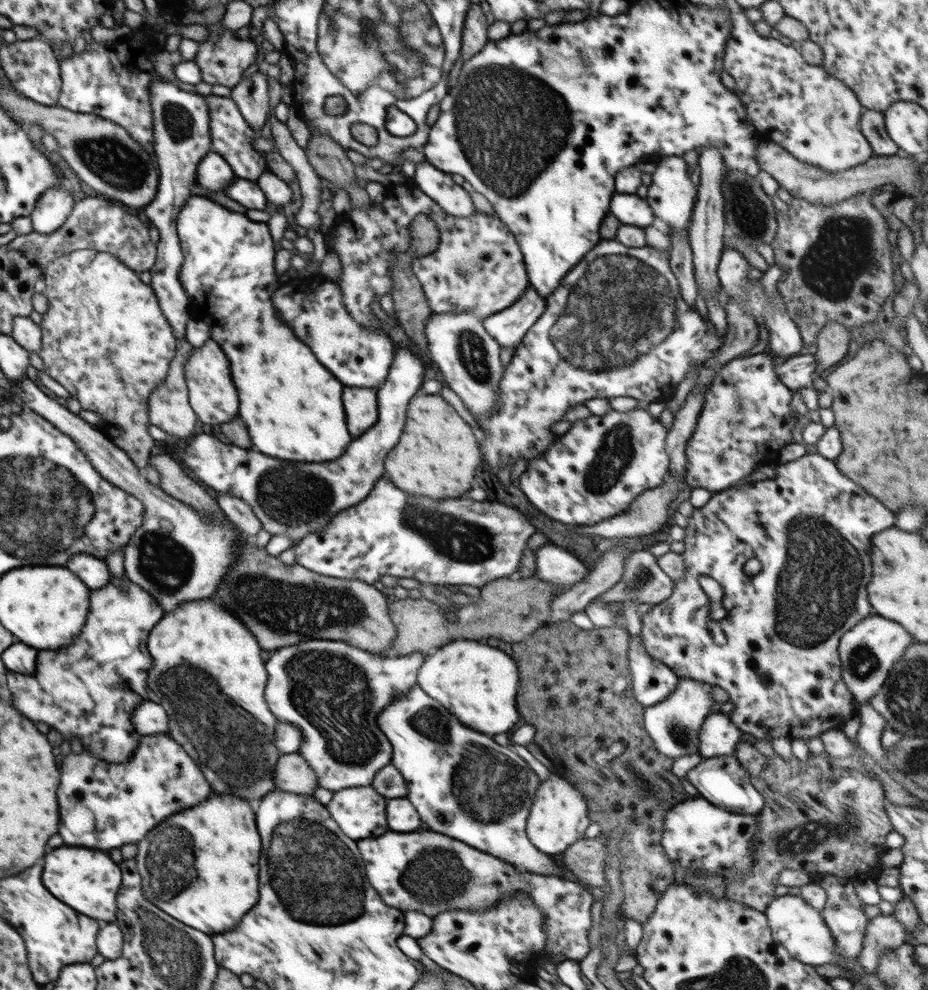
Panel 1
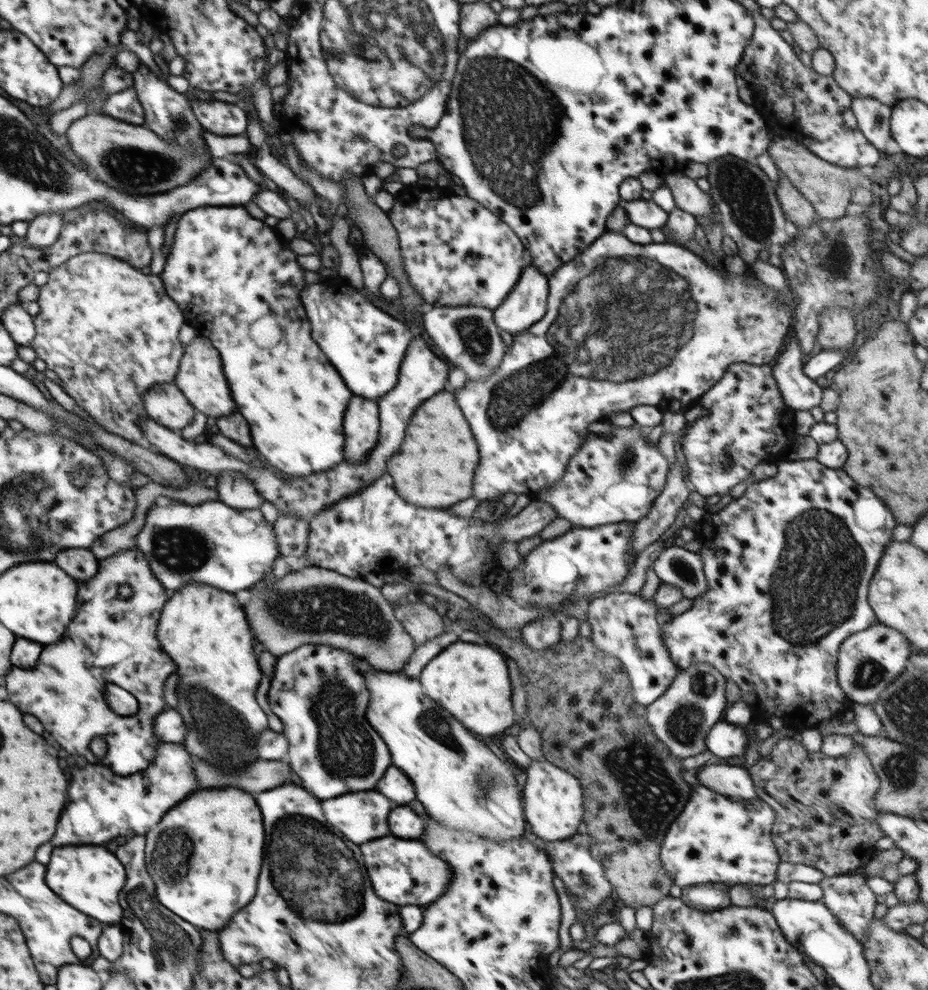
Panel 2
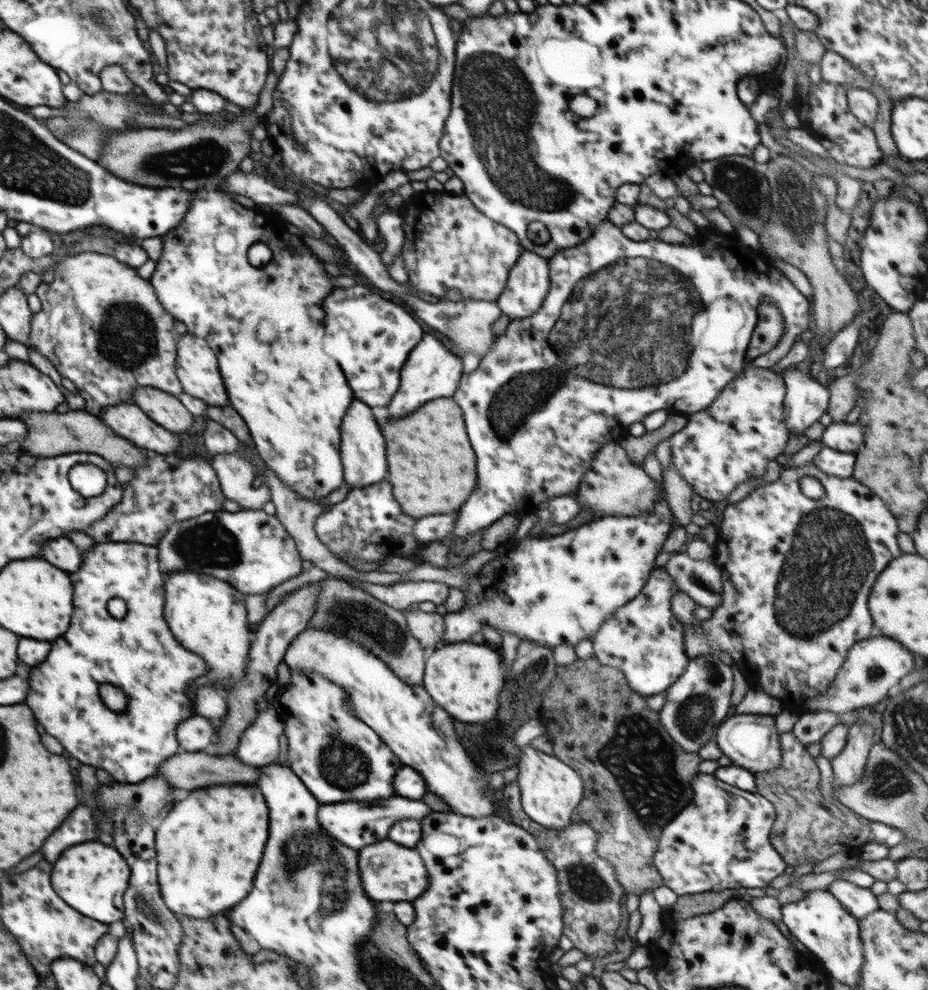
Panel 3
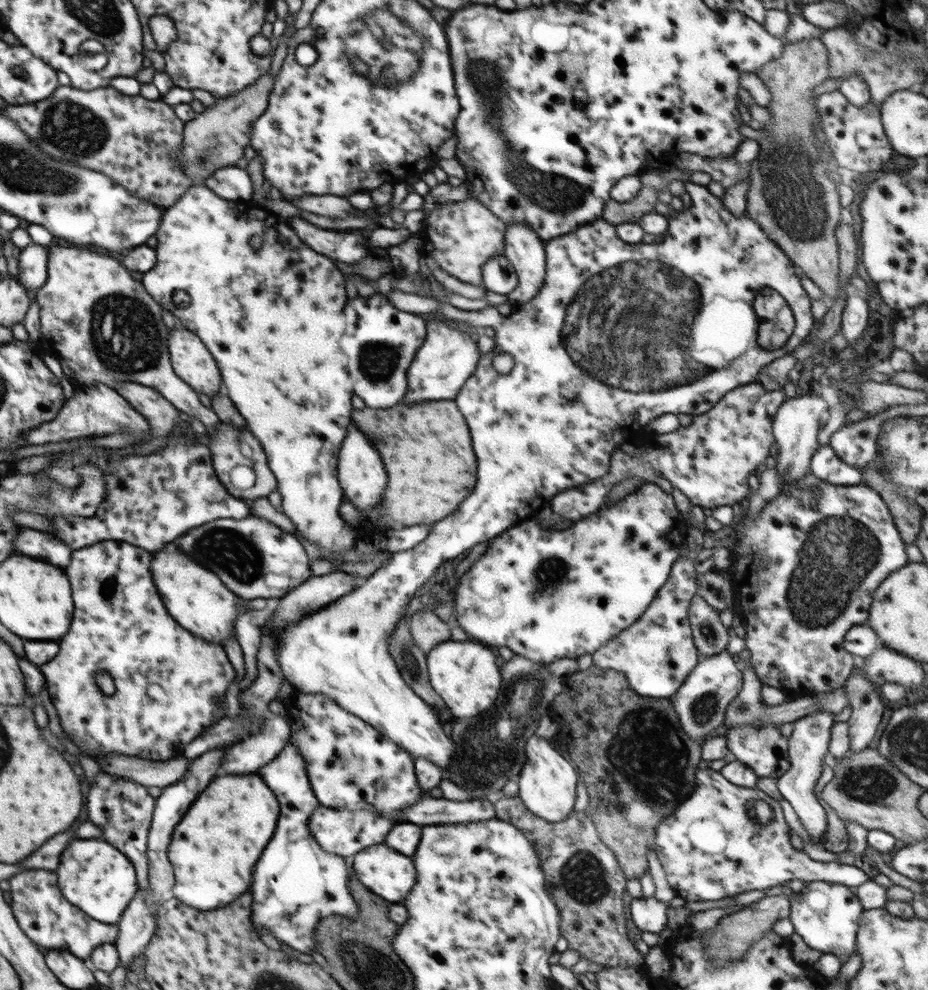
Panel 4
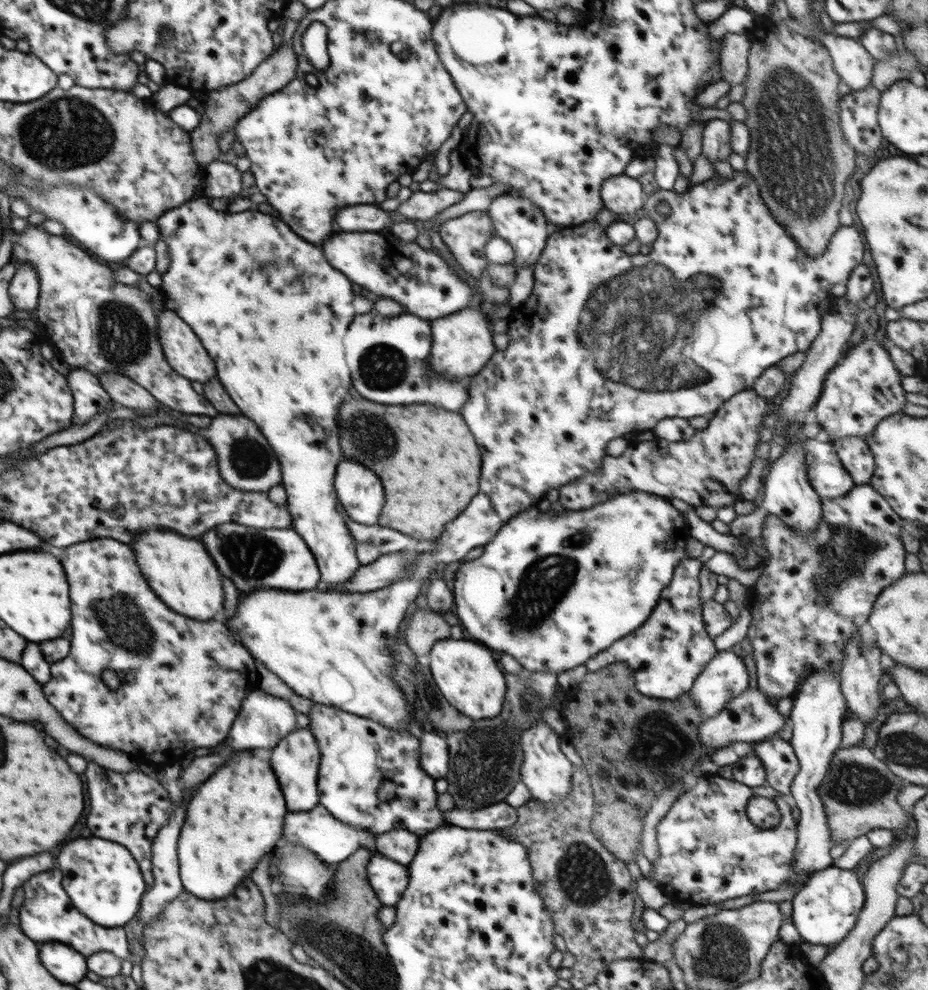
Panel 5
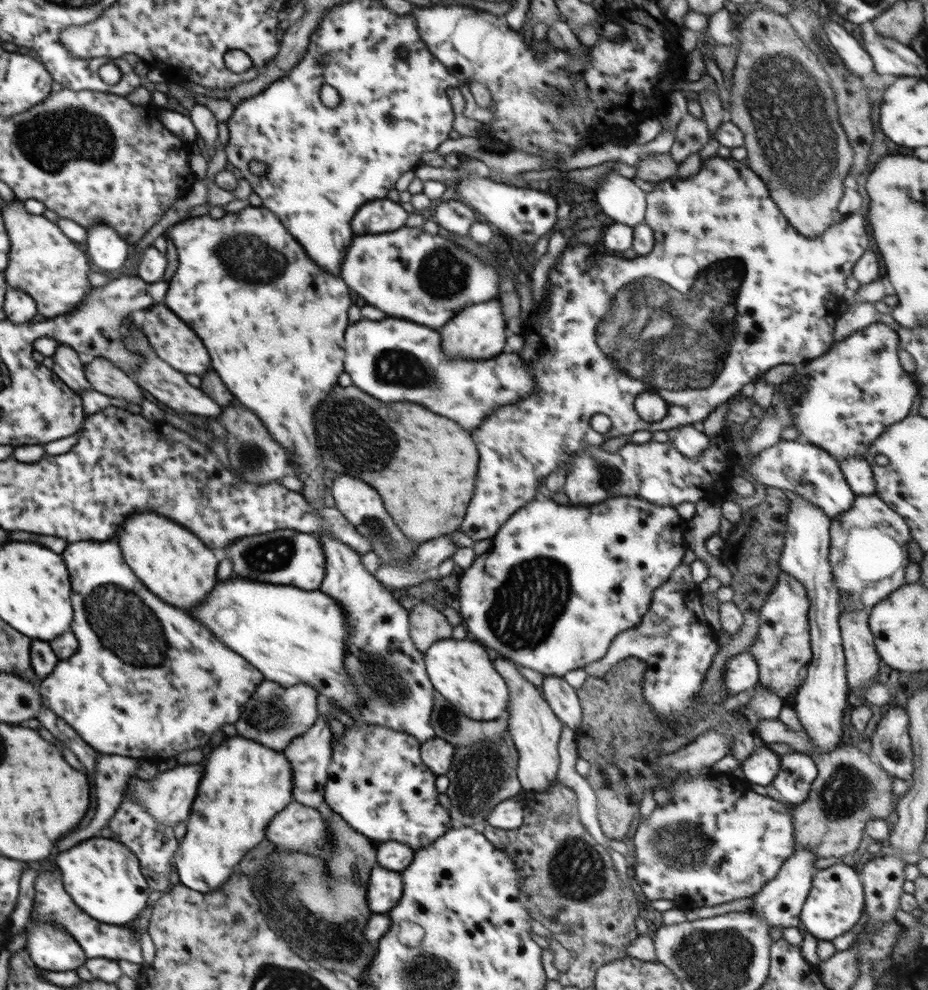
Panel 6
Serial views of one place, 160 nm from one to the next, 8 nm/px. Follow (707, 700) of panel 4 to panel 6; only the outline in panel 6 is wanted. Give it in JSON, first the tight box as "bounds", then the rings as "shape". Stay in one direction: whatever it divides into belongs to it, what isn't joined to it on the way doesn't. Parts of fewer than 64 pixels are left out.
{"bounds":[724,653,759,698],"shape":[[[740,653],[733,656],[725,666],[724,684],[727,698],[759,684],[759,668],[752,654]]]}

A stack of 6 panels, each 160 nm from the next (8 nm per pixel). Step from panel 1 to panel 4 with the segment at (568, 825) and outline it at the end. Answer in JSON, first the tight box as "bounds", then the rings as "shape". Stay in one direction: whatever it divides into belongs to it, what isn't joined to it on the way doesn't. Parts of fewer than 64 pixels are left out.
{"bounds":[518,734,578,823],"shape":[[[536,734],[528,739],[525,752],[527,760],[518,776],[519,797],[537,817],[553,823],[563,821],[573,811],[576,800],[578,774],[575,766],[559,754],[553,740]]]}

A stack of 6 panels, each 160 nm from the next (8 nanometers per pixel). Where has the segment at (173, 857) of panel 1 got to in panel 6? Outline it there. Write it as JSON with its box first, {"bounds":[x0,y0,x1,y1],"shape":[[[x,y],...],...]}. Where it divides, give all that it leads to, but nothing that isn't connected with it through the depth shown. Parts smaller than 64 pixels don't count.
{"bounds":[175,736,293,893],"shape":[[[242,736],[226,738],[216,746],[204,766],[204,776],[200,780],[198,796],[194,800],[190,816],[187,818],[187,831],[175,852],[175,877],[189,889],[211,893],[237,872],[237,864],[242,856],[264,840],[264,830],[268,822],[293,801],[293,770],[281,751],[269,749],[258,742],[250,742]]]}

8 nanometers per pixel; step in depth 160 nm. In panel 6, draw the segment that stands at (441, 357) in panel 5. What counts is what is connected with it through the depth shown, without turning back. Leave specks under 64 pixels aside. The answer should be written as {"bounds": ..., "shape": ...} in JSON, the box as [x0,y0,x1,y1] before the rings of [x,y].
{"bounds":[440,299,513,360],"shape":[[[496,299],[470,305],[460,311],[456,318],[440,328],[441,345],[447,357],[472,360],[488,360],[507,351],[506,335],[513,326],[505,319],[501,302]]]}

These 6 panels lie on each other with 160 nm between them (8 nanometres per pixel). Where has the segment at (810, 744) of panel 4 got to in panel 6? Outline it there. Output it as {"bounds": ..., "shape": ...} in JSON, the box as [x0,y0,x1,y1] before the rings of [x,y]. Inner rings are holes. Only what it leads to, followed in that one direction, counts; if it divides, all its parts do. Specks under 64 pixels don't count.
{"bounds":[751,491,850,927],"shape":[[[790,491],[785,493],[790,501],[790,507],[786,518],[783,552],[778,563],[783,572],[791,574],[805,586],[811,601],[809,633],[813,657],[803,670],[803,679],[796,691],[794,708],[809,734],[808,742],[812,744],[812,750],[808,754],[810,758],[814,758],[814,751],[827,753],[840,746],[843,737],[842,716],[850,692],[839,630],[839,594],[833,585],[833,570],[828,558],[831,544],[829,529],[832,520],[808,500],[804,501],[800,495]],[[807,848],[794,850],[793,855],[782,865],[778,874],[769,880],[759,893],[753,894],[751,912],[759,914],[769,922],[769,926],[798,927],[800,926],[800,913],[803,904],[806,902],[809,890],[812,886],[812,879],[818,870],[815,866],[817,856]]]}

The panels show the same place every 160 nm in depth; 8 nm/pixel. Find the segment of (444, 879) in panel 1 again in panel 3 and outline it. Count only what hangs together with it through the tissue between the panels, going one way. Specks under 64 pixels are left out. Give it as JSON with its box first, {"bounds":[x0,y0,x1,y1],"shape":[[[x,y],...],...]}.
{"bounds":[358,839,428,903],"shape":[[[390,839],[366,846],[358,852],[362,886],[372,901],[403,903],[416,900],[428,888],[425,862],[415,848],[400,846]]]}

